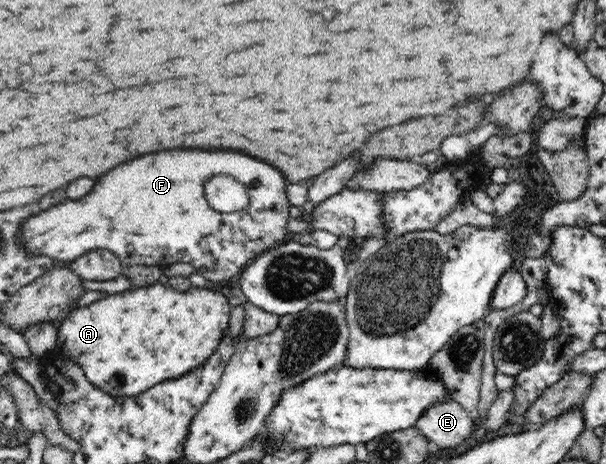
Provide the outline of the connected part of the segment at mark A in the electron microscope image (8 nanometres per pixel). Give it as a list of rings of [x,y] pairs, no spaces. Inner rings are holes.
[[[150,285],[147,287],[134,287],[124,293],[115,293],[103,296],[103,298],[84,307],[72,309],[68,314],[65,314],[56,324],[57,327],[57,343],[53,353],[60,352],[63,358],[71,360],[76,366],[82,369],[86,375],[88,382],[95,386],[98,390],[105,392],[114,397],[137,396],[146,390],[150,390],[155,384],[164,382],[168,379],[178,378],[180,374],[187,373],[192,366],[202,364],[207,356],[218,346],[222,333],[229,328],[230,305],[229,300],[216,291],[204,289],[204,287],[192,287],[186,292],[180,292],[176,289],[160,285]]]

